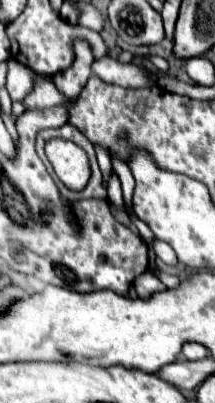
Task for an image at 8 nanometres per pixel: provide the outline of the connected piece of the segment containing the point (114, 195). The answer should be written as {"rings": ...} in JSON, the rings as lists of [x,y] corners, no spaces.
{"rings":[[[112,172],[111,175],[112,176],[108,181],[108,188],[107,188],[108,200],[114,207],[118,209],[124,209],[124,201],[122,196],[120,180],[118,176],[116,176],[115,172]]]}

